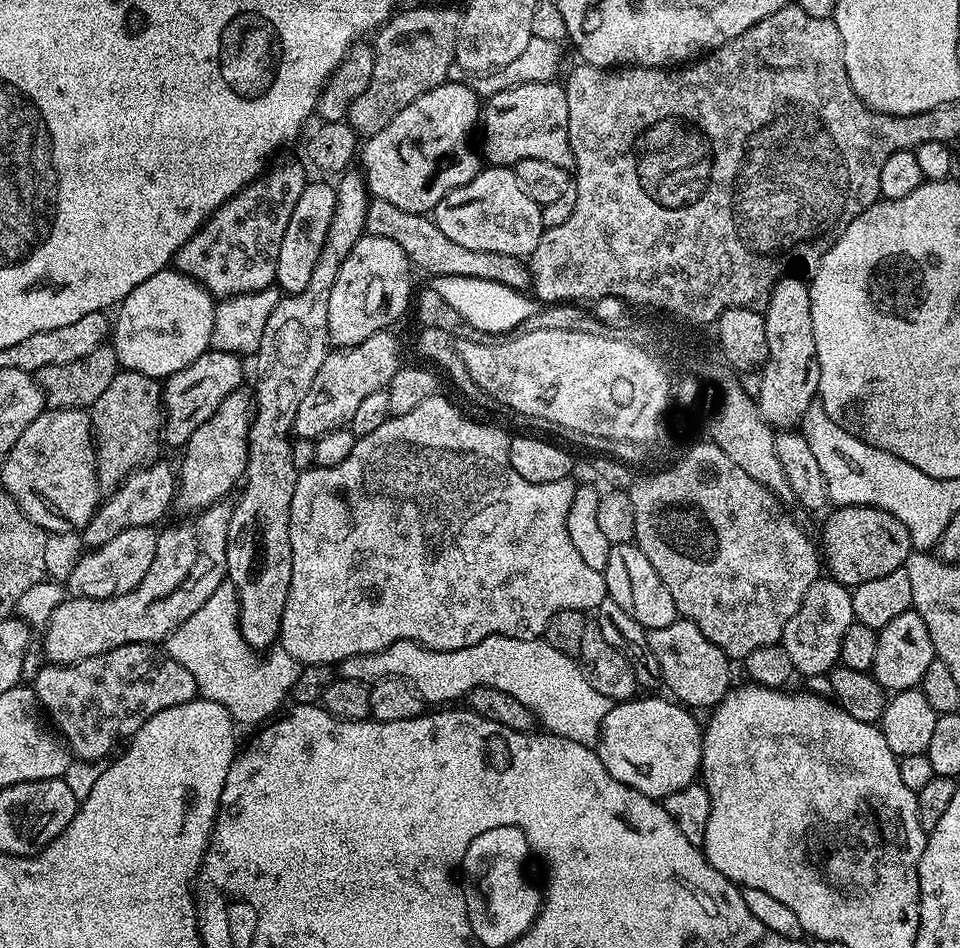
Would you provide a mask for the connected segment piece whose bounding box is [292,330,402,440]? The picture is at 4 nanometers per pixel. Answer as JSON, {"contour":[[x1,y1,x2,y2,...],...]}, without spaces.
{"contour":[[391,331,370,334,366,342,358,342,353,348,336,348,329,351,322,362,310,391,302,398,298,414,292,423,293,433,301,440,315,440,323,432,347,425,354,410,365,398,375,392,383,392,394,378,397,368,401,367,400,344,392,337]]}

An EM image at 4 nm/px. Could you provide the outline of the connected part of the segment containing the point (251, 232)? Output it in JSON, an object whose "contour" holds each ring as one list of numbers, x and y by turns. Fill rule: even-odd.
{"contour":[[288,160,285,164,275,164,260,179,253,180,237,196,226,201,176,252,175,271,194,277,213,298,250,294,276,284,278,250,282,250,282,238,286,238,290,214,294,214,294,206,310,180,304,177,303,163,300,165,296,160]]}

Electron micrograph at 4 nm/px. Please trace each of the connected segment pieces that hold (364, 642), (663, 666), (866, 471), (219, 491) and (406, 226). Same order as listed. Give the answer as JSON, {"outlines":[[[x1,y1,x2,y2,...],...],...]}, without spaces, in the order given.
{"outlines":[[[437,394,426,398,422,406,414,406,410,414,392,416,382,422,374,434,359,437,346,462,338,462,338,466,333,468,313,466,300,473,294,486,294,498,290,502,292,577,286,610,282,614,279,647,284,648,286,654,293,656,302,666,336,666,351,656,380,652,399,640,415,640,416,643,439,652,462,650,491,636,534,640,543,637,550,618,554,618,558,610,587,613,588,608,599,609,608,595,604,573,590,570,590,566,582,562,582,557,578,555,578,550,574,550,570,534,566,530,566,514,570,514,570,502,577,485,571,479,545,484,526,482,526,478,522,478,522,474,510,466,509,439,509,433,499,432,492,424,479,424,478,421,463,416,443,394]],[[677,618,670,626,647,629,647,634,650,650,654,650,654,658,658,658,663,687,668,687,681,705,692,710,711,710,728,695,733,683,728,656,721,648,714,646,714,642,710,642,710,638,706,638,698,626,689,620]],[[814,402,806,410,802,421,802,431,806,442,810,442,810,451,815,454,818,467,826,477,826,490,833,505,861,504,867,508,886,510,900,517,900,508,904,508,904,462,886,450,878,450,842,430,826,414,819,402]],[[243,391,232,392,214,410,214,414,190,434,182,449,184,461,178,464,178,487,174,501,180,514,199,514,211,504,221,503,232,487,243,481,248,470,248,431,252,425,254,404,243,396]],[[373,197,368,204,364,230,369,236,390,238,391,241,398,242,413,265,419,271,422,269,428,272,430,276,474,277,521,292,531,287,531,271,519,257,496,254,493,251,470,250,465,243,442,233,439,223,430,219,429,215,400,210,385,199]]]}

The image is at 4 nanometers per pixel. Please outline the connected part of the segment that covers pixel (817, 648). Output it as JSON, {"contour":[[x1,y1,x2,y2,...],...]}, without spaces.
{"contour":[[817,578,806,590,794,618,786,622,782,643,786,654,790,654,793,669,804,678,831,672,840,658,842,638,853,622,851,591,837,580]]}

